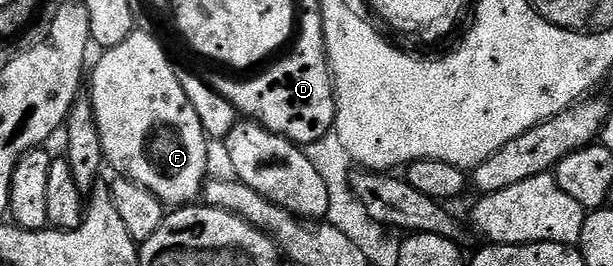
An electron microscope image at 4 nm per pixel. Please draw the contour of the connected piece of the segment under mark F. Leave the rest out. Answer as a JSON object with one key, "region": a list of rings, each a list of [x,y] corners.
{"region":[[[134,30],[130,34],[130,38],[126,38],[126,42],[107,49],[101,55],[104,57],[97,62],[96,69],[93,72],[91,69],[90,72],[90,80],[92,76],[92,93],[90,93],[90,99],[92,101],[92,109],[94,110],[94,118],[98,122],[98,134],[102,140],[104,162],[109,169],[112,167],[116,171],[115,175],[117,177],[129,180],[146,190],[150,190],[150,194],[154,194],[166,206],[188,206],[201,199],[204,182],[209,179],[208,147],[210,147],[210,141],[202,130],[202,122],[198,122],[198,114],[194,114],[194,106],[190,106],[190,98],[186,98],[186,93],[183,92],[181,84],[178,83],[176,68],[174,64],[168,61],[168,56],[164,53],[163,46],[150,33],[140,31]]]}

